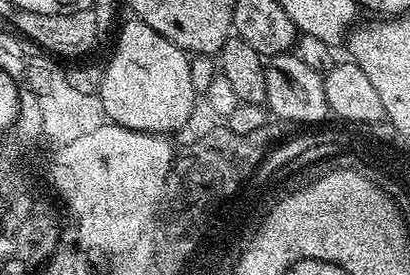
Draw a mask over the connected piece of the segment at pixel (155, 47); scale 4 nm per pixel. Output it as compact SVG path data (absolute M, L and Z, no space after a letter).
M130 20L123 26L119 34L119 43L107 62L107 67L102 68L101 74L107 82L97 87L98 96L105 104L109 116L119 126L127 129L140 130L142 133L174 135L174 130L179 130L191 118L195 110L197 95L190 79L190 61L188 55L181 48L177 48L165 36L153 32L149 24L138 20Z

